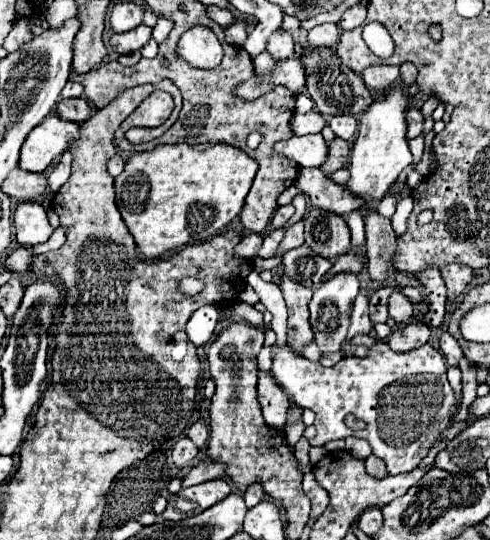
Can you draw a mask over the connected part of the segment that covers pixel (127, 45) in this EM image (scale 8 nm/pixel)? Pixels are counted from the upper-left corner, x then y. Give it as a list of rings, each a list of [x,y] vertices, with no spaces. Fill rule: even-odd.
[[[139,25],[139,27],[135,27],[135,29],[129,31],[129,33],[113,35],[109,43],[111,43],[113,51],[117,51],[117,53],[133,53],[133,51],[139,51],[143,45],[149,43],[151,31],[153,31],[153,29],[147,27],[147,25]]]

